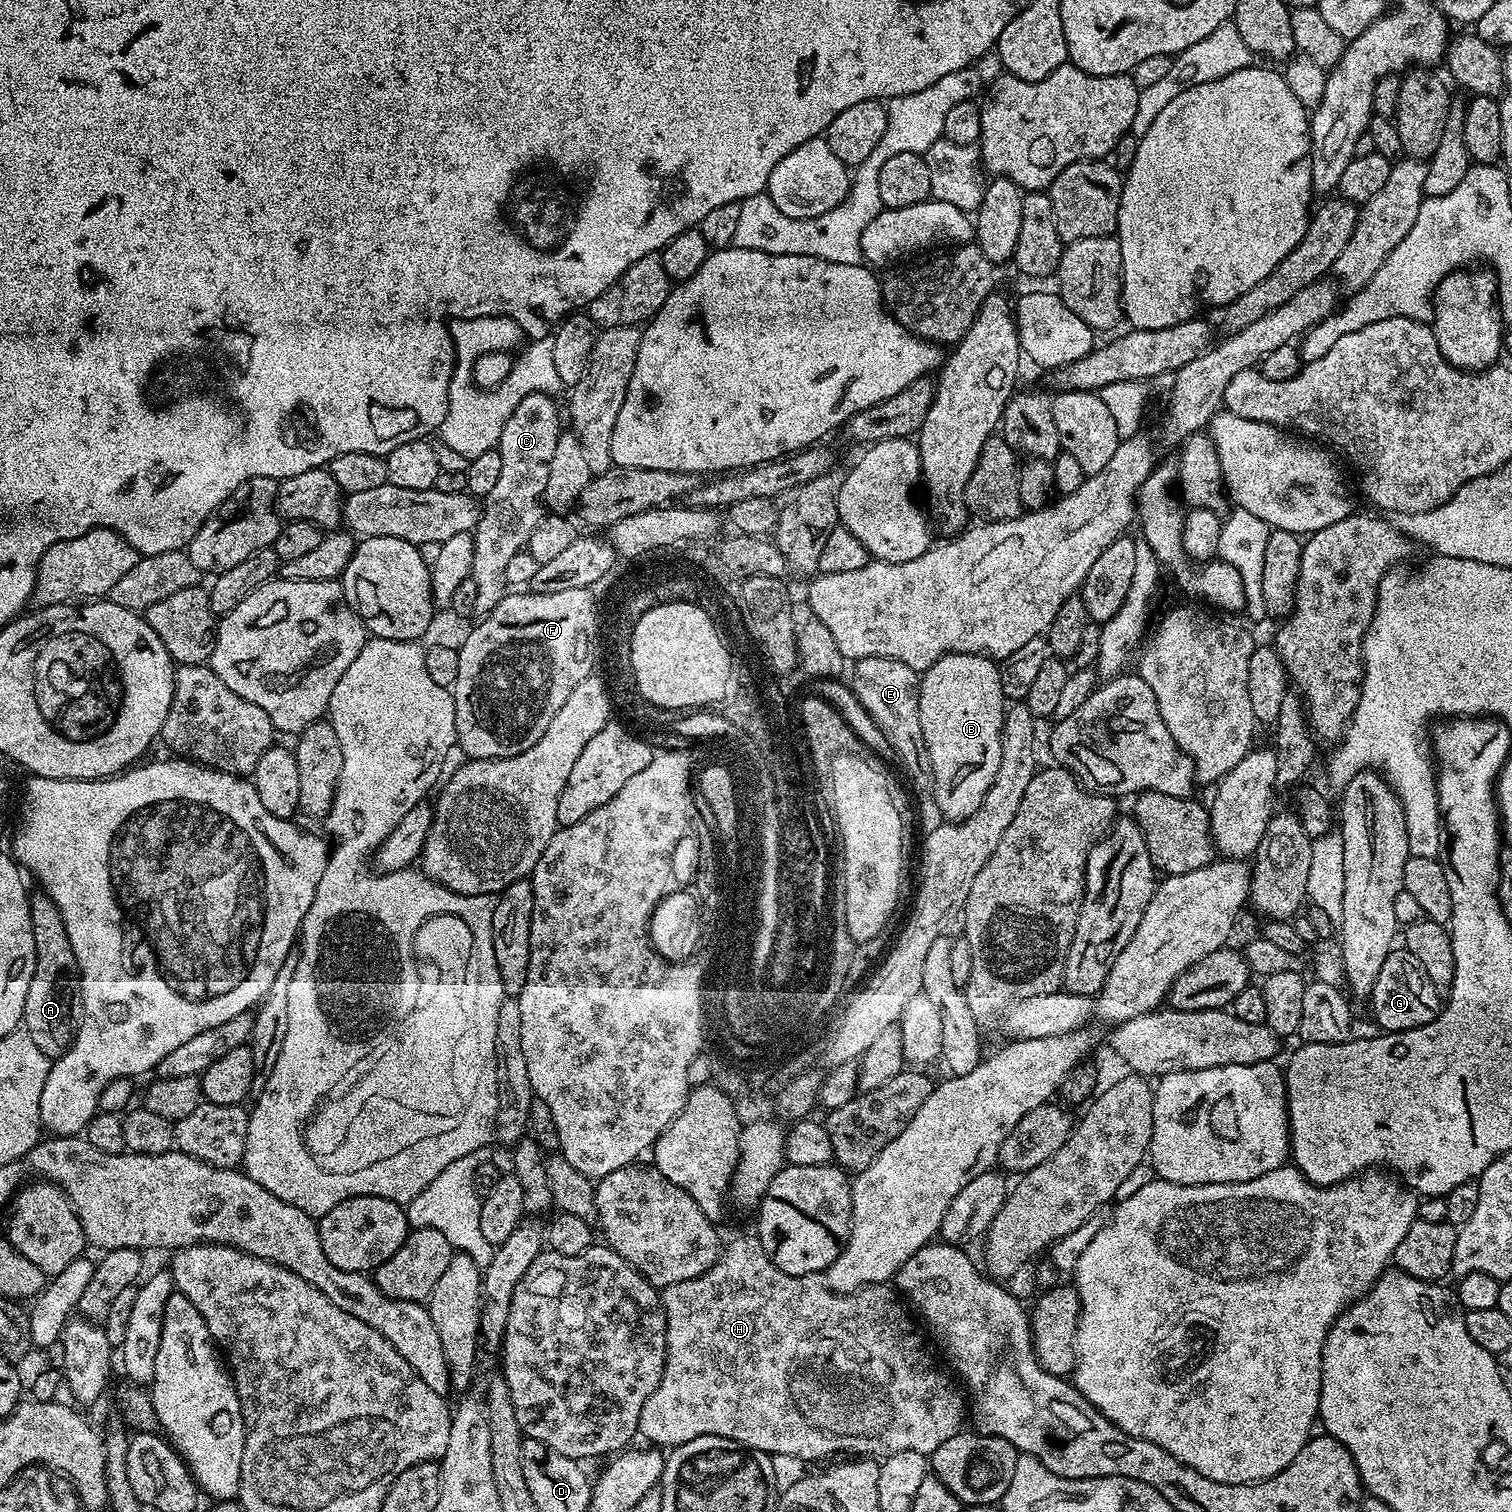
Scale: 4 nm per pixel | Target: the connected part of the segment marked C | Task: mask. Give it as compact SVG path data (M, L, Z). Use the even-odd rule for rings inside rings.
M535 392L522 398L522 402L518 402L514 414L510 414L510 418L506 418L506 422L502 426L498 445L498 450L502 454L502 471L500 471L494 490L490 490L490 494L483 497L480 520L476 523L473 535L474 562L470 579L478 586L478 599L474 601L477 617L487 616L494 610L494 606L498 606L498 602L502 602L502 598L508 595L510 585L506 582L506 566L509 564L510 558L514 558L514 554L527 549L531 532L546 515L543 498L548 467L550 458L554 458L554 446L562 431L562 425L560 425L562 412L561 409L560 412L556 409L556 404L552 400L555 399L547 392Z

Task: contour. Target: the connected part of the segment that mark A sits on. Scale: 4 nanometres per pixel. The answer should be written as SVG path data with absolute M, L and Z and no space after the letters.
M37 894L30 900L30 926L34 930L34 954L36 955L36 969L34 978L30 978L30 990L26 990L26 1006L22 1021L23 1031L34 1038L34 1046L42 1050L49 1058L65 1056L76 1041L76 1032L80 1029L84 1015L84 1005L80 1002L80 977L78 962L74 958L74 946L70 946L70 938L66 934L66 922L62 922L62 914L58 906L50 897Z

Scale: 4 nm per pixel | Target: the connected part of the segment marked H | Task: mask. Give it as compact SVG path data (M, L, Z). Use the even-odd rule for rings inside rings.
M751 1235L740 1236L729 1244L727 1241L723 1245L720 1257L706 1274L690 1278L686 1282L674 1282L660 1292L660 1301L664 1304L666 1314L664 1373L654 1394L646 1398L646 1406L642 1406L642 1414L638 1418L639 1435L644 1435L649 1445L663 1446L671 1450L676 1445L685 1444L694 1438L721 1436L738 1442L752 1452L766 1452L771 1457L791 1454L793 1458L812 1462L824 1460L835 1452L852 1452L848 1454L855 1454L860 1458L883 1458L890 1454L898 1454L898 1450L918 1450L930 1454L938 1446L942 1446L946 1438L954 1438L957 1432L961 1431L963 1424L960 1423L963 1420L965 1423L966 1420L965 1397L959 1387L956 1389L948 1381L949 1373L944 1373L932 1361L932 1356L924 1345L925 1337L916 1333L916 1328L908 1317L909 1309L900 1305L902 1300L895 1287L887 1283L869 1284L858 1292L833 1292L819 1275L791 1276L778 1270L778 1266L770 1262L766 1250L762 1250L759 1235Z

